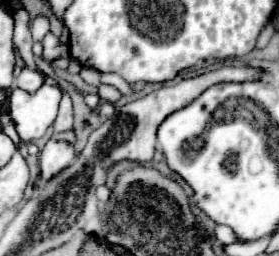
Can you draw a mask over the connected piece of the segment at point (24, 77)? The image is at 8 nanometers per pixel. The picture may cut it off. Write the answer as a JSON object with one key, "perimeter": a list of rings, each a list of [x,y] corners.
{"perimeter":[[[23,67],[23,71],[17,77],[17,87],[23,91],[29,91],[29,93],[35,93],[41,85],[43,85],[43,77],[39,73]]]}

